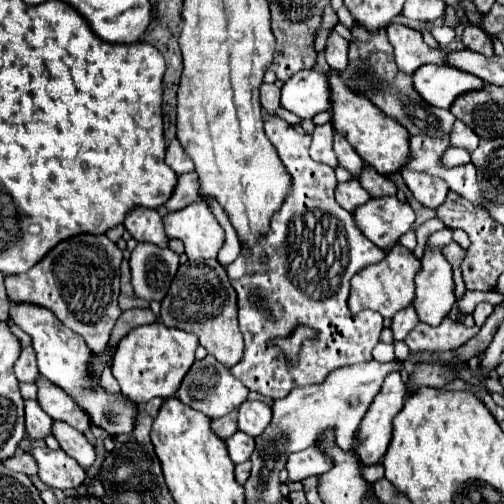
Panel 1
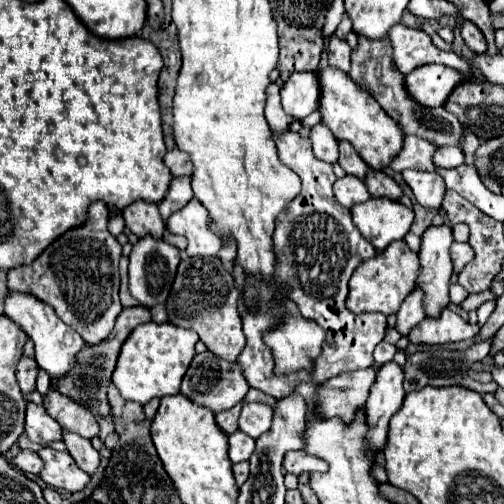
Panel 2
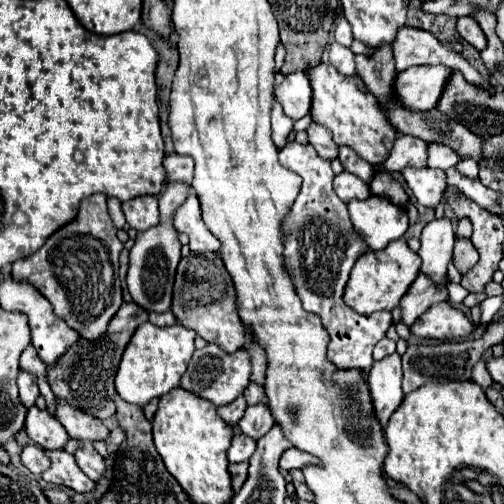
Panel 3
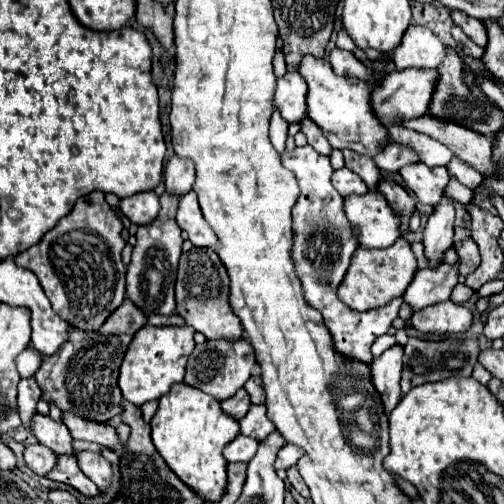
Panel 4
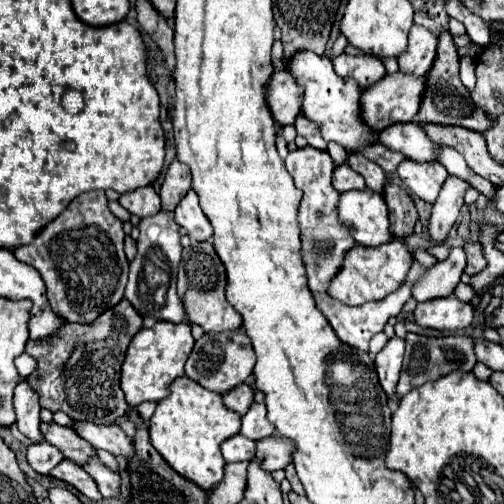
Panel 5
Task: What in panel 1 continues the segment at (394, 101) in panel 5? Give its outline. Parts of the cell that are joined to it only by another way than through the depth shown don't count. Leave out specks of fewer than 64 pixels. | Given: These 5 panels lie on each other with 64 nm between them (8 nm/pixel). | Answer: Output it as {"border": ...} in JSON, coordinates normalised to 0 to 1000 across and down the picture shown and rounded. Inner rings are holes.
{"border":[[[845,127],[821,143],[821,175],[849,206],[893,214],[905,190],[960,175],[960,159],[893,131]]]}

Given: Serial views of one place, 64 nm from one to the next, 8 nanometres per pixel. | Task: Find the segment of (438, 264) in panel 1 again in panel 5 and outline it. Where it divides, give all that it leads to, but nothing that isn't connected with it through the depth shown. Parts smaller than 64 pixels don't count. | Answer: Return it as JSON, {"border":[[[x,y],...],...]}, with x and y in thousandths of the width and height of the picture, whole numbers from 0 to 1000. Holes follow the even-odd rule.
{"border":[[[889,349],[889,357],[881,361],[869,397],[861,401],[857,425],[853,425],[853,444],[849,444],[849,460],[853,460],[853,484],[877,484],[889,472],[893,452],[901,448],[913,413],[921,405],[917,389],[921,381],[933,373],[929,361]]]}

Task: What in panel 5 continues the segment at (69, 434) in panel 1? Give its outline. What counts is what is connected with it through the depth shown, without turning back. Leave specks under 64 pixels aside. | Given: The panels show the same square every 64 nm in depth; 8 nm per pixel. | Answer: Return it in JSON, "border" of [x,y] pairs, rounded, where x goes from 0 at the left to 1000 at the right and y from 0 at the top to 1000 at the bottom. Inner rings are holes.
{"border":[[[187,905],[183,913],[175,913],[175,921],[163,925],[179,948],[190,956],[198,980],[206,988],[230,988],[238,976],[238,944],[230,937],[222,937],[194,905]]]}

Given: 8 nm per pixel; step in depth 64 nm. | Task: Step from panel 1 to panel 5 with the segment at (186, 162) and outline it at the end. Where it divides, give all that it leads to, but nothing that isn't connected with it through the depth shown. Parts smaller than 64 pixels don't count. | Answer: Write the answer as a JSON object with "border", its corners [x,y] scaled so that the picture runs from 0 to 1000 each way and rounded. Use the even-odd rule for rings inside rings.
{"border":[[[345,317],[329,337],[325,365],[321,365],[321,377],[317,377],[321,413],[345,417],[349,405],[361,397],[361,389],[377,377],[377,365],[381,365],[377,333],[365,329],[357,317]]]}

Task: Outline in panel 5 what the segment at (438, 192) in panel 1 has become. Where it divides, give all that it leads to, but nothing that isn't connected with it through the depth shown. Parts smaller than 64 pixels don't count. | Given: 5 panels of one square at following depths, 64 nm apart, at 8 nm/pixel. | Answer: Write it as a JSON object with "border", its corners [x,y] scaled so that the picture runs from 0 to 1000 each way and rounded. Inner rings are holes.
{"border":[[[806,317],[790,333],[790,349],[798,361],[841,401],[861,401],[869,393],[869,381],[889,353],[885,333],[873,321],[821,321]]]}

